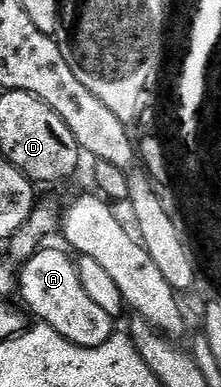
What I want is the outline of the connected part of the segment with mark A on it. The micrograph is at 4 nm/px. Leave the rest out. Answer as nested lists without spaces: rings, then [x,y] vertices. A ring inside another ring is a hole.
[[[39,248],[35,250],[34,255],[27,262],[21,263],[17,289],[17,293],[22,294],[23,303],[21,302],[21,305],[31,315],[34,313],[38,317],[35,319],[41,325],[51,326],[53,330],[60,332],[60,336],[64,336],[64,340],[68,340],[72,344],[84,348],[96,348],[100,344],[104,344],[116,333],[115,319],[110,318],[108,312],[104,312],[89,298],[88,292],[84,289],[84,284],[80,284],[80,274],[75,259],[73,257],[70,259],[69,256],[71,257],[71,255],[65,249],[62,249],[63,251],[46,249]]]

